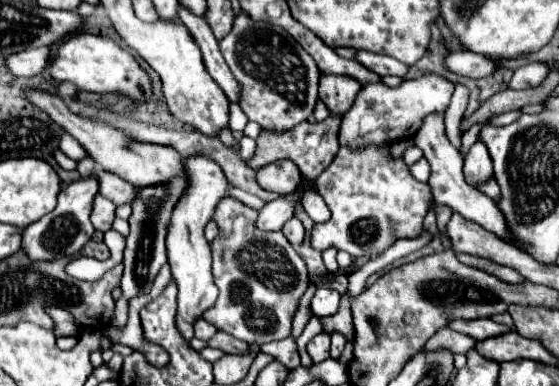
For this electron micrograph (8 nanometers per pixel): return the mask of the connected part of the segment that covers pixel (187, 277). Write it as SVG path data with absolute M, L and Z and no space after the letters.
M207 157L187 159L185 169L189 173L189 189L185 197L181 197L181 201L177 203L177 209L173 211L169 233L167 233L167 255L169 255L173 281L177 283L179 289L177 325L181 327L181 335L185 339L193 339L193 323L205 309L213 307L217 299L217 287L211 275L211 249L203 231L209 219L213 217L217 203L225 197L227 179L221 167Z

